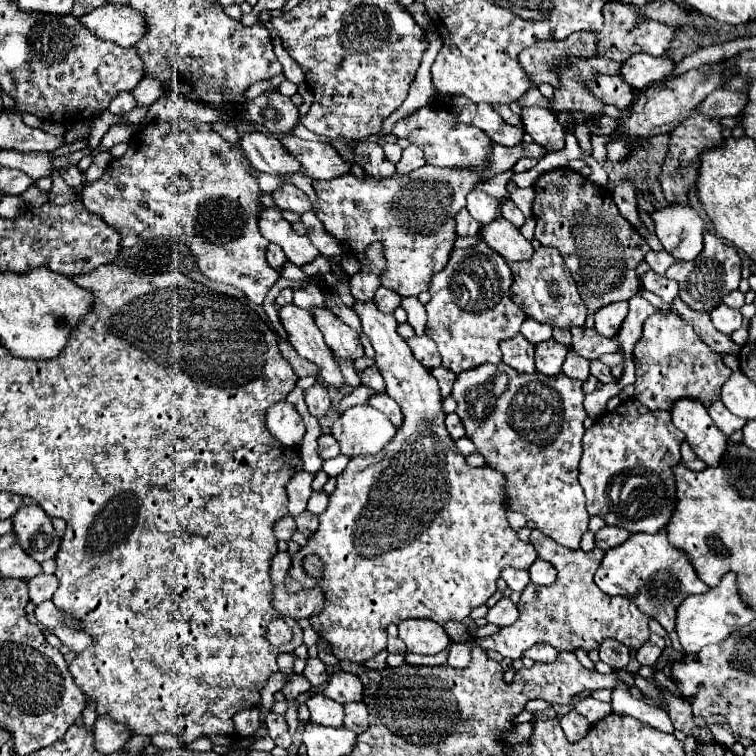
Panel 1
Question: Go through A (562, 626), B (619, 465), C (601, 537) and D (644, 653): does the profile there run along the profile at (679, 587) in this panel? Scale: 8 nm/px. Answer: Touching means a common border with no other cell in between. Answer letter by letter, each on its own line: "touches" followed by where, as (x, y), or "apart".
A: touches (616, 594)
B: touches (648, 533)
C: touches (620, 544)
D: apart

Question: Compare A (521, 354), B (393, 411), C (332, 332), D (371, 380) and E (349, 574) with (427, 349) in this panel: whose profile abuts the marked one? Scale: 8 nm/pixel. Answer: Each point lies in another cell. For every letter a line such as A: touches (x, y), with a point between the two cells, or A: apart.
A: apart
B: apart
C: apart
D: apart
E: touches (416, 358)

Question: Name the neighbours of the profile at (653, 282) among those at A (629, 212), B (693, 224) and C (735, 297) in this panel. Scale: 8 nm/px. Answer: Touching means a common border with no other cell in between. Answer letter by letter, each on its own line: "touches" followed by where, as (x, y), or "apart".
A: apart
B: apart
C: apart

